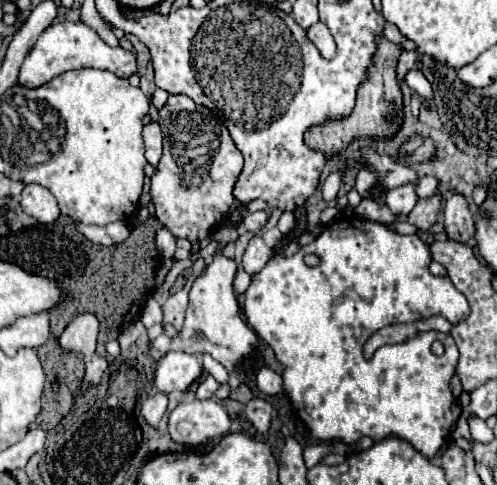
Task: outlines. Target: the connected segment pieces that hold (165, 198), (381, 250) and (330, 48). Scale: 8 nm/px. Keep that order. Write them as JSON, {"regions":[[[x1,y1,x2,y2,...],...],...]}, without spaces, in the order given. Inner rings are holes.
{"regions":[[[170,96,160,110,158,122,164,136,164,156,152,176,150,188,156,216,174,238,186,238,188,242,204,240,222,222,222,217,228,216,228,210,236,206,232,188,242,170,242,154,234,146,226,124,188,96],[188,118,202,118,202,122,192,124],[176,154,188,158,188,168,178,164]],[[354,218,350,222,332,222,312,244,302,246,290,258,276,254,252,276,252,284,244,294,246,322,274,350,276,360,284,366,284,390,314,438,354,444,362,436,370,436,372,440,396,436,410,442,422,456,432,458,452,434,462,408,450,392,458,348,448,334,434,330,422,332,404,344,380,346,372,360,364,360,362,356,366,340,384,326,414,322,426,316,444,316,448,322,468,318,470,304,466,296,454,288,448,276,430,274,430,262,430,248,418,236,402,236,382,222,362,222],[306,254,316,254,320,264,304,268],[434,340,444,344,444,356,436,356,430,350]],[[322,22,314,24,314,26,308,30,308,38,314,42,314,46,320,50,320,54,322,54,324,58,332,58,332,56,334,56,336,44,334,44,332,34,330,34,330,30,328,30,326,24,322,24]]]}

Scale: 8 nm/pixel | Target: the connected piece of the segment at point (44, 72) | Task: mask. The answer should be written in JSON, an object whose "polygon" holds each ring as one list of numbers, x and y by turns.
{"polygon":[[56,22,50,24,36,40,32,46,30,54,26,54,18,84,24,88,38,88,46,82,50,82,54,76,72,70,72,68,100,68,100,70,110,70,120,78,130,78,132,74,138,72,136,66,136,56,130,50,124,48,112,48,108,46,90,26,84,22]]}

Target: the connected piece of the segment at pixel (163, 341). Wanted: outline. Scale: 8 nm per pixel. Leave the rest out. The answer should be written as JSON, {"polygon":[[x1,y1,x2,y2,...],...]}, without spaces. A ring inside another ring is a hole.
{"polygon":[[166,334,158,336,156,340,150,340,150,354,152,354,154,358,156,358,156,356,162,356,164,352,168,352,168,350,166,350,168,344,170,344,170,338,168,338]]}

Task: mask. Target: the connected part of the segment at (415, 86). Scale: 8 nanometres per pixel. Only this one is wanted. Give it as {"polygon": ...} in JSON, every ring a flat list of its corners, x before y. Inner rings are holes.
{"polygon":[[410,70,406,74,406,84,424,100,424,98,432,98,434,92,432,92,432,84,428,82,428,78,424,76,422,70]]}

